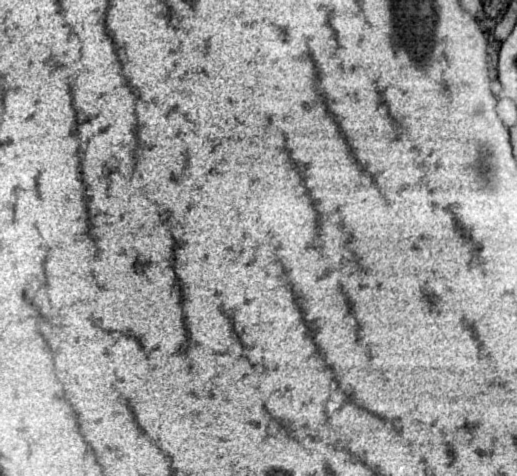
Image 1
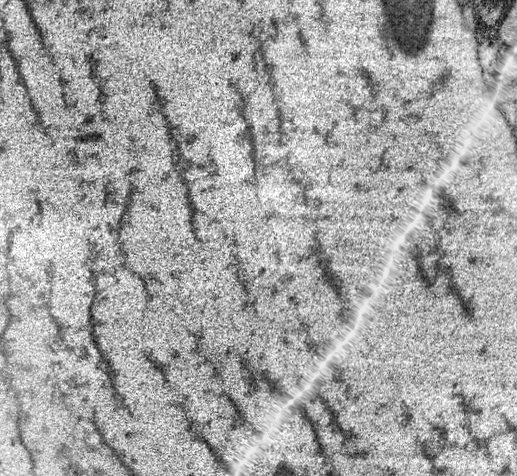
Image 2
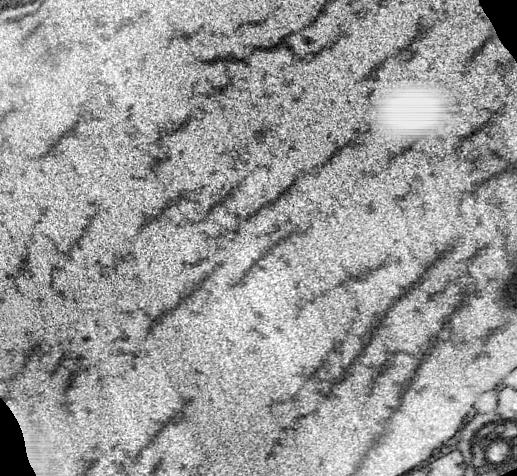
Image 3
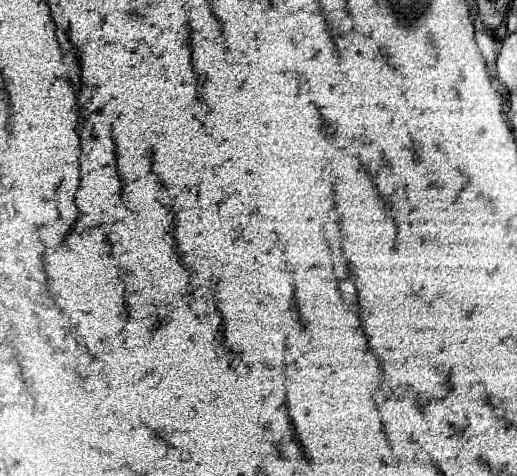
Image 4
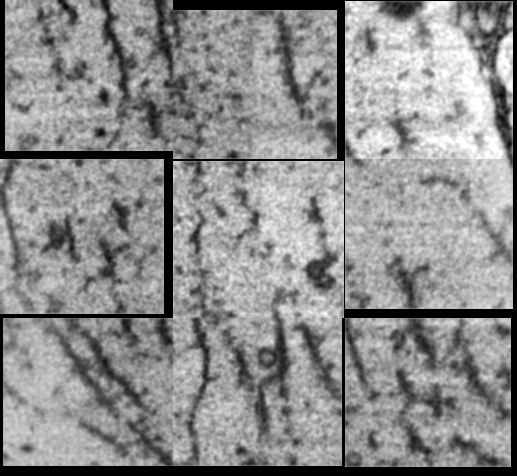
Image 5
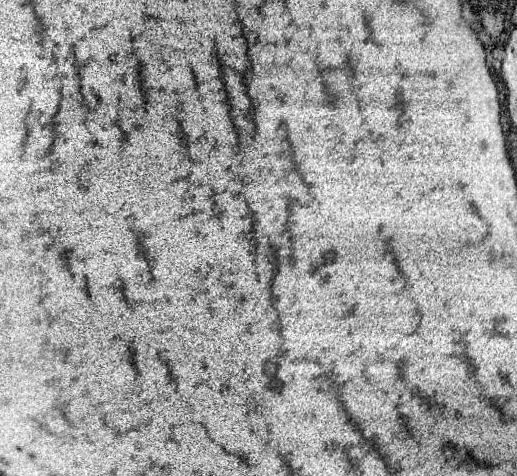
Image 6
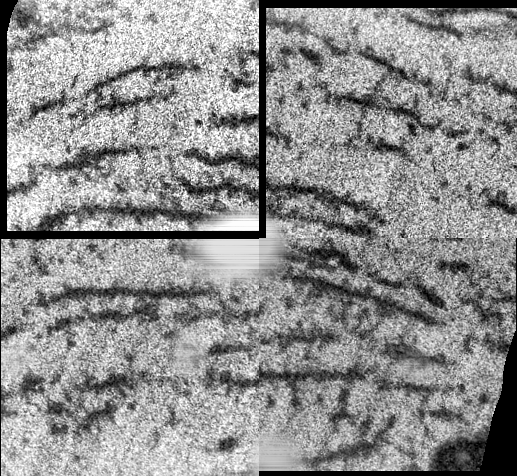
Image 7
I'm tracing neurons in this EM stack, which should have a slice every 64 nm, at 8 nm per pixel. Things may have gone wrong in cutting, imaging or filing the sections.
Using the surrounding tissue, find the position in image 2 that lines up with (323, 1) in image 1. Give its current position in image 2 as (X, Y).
(320, 5)

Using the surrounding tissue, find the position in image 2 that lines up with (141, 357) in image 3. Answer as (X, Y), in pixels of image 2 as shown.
(322, 387)

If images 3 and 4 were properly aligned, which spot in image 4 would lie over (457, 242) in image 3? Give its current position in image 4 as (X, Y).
(341, 57)

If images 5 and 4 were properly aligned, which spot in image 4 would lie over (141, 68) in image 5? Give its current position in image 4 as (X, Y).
(137, 76)

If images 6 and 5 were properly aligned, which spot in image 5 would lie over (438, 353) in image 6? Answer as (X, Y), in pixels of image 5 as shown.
(432, 343)

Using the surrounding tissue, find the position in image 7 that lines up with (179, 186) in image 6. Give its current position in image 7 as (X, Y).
(344, 191)

